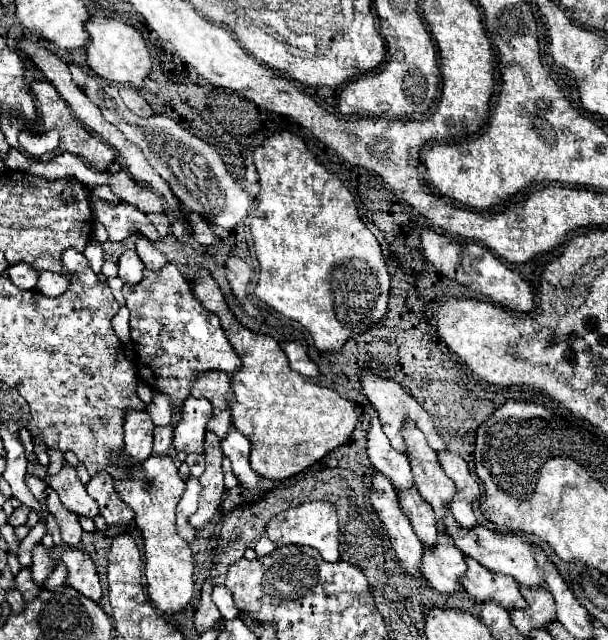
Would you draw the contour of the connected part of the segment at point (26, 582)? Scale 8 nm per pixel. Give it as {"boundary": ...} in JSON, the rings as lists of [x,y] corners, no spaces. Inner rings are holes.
{"boundary":[[[22,569],[18,575],[16,575],[16,589],[22,593],[22,597],[26,601],[32,601],[38,597],[38,593],[42,591],[40,585],[36,585],[30,577],[30,569]]]}

